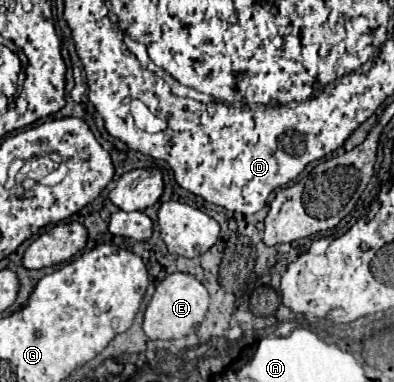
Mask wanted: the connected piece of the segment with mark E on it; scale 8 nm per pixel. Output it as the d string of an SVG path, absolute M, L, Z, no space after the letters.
M174 272L170 276L166 276L156 286L156 292L154 292L150 304L146 306L146 312L144 312L144 332L146 332L146 336L162 338L162 340L188 336L204 320L204 316L208 312L208 300L210 300L208 290L192 274Z

